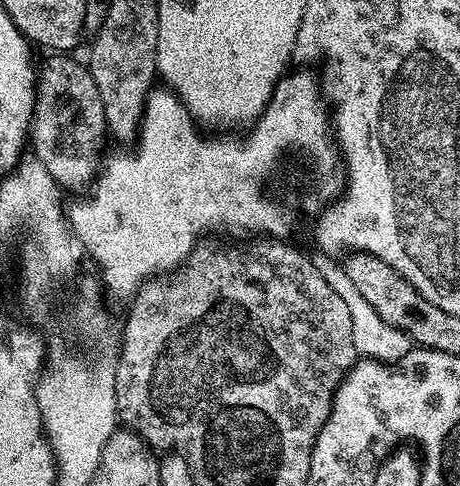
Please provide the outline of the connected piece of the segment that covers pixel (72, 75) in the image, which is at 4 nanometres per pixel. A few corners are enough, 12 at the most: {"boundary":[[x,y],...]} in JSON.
{"boundary":[[86,64],[38,66],[29,145],[58,186],[99,176],[109,130]]}

